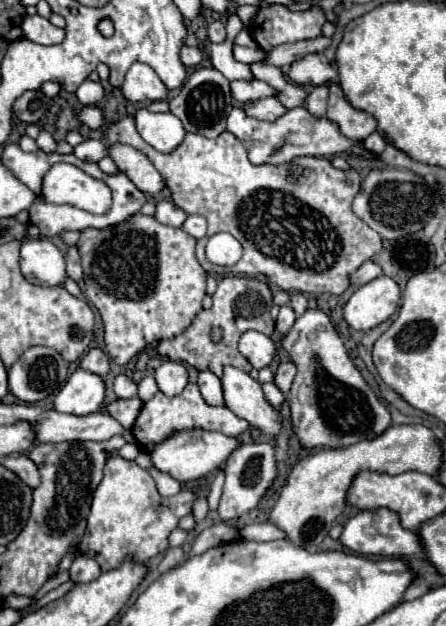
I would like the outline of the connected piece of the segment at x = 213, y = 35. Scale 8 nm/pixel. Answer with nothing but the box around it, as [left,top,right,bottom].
[208,21,226,43]

